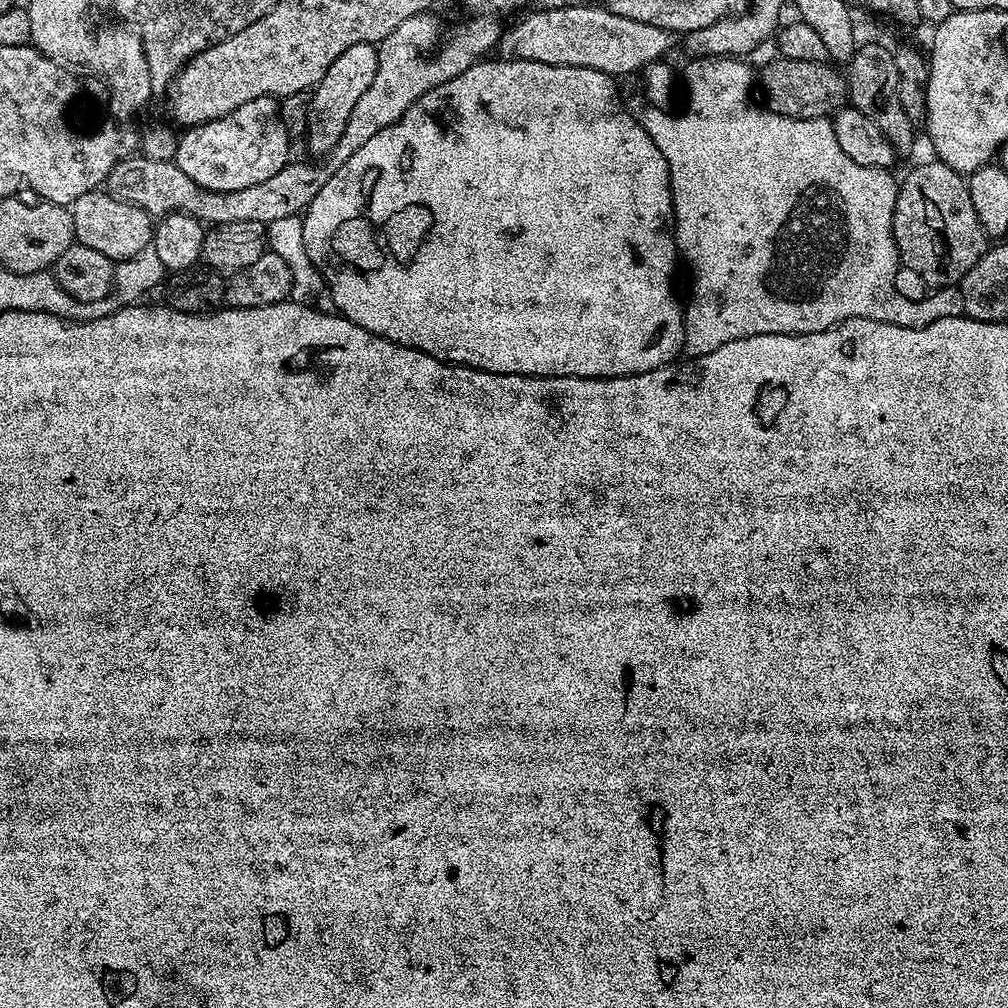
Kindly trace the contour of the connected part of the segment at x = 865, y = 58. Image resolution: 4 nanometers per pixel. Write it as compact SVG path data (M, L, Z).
M861 43L846 65L846 79L851 107L866 114L866 118L870 118L870 122L882 130L897 153L910 151L916 140L916 132L912 129L915 128L914 122L902 110L902 102L898 99L898 66L894 66L893 49L883 48L880 44Z

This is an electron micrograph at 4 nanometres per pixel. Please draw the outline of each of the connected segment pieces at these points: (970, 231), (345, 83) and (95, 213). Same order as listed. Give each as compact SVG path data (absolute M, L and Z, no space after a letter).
M932 158L929 159L929 164L920 164L917 168L912 168L905 174L904 180L899 181L896 189L896 205L894 206L894 218L892 219L892 233L894 234L894 242L896 248L900 251L900 262L905 269L909 268L912 272L917 272L922 279L928 284L944 284L943 286L956 286L959 285L962 277L970 270L970 266L974 266L984 257L985 252L990 247L990 237L985 232L982 222L978 222L978 213L974 210L974 202L970 202L970 190L968 189L968 181L961 173L956 172L950 166L941 164L939 160Z
M358 43L350 46L345 53L330 64L330 69L316 84L309 95L307 108L307 130L304 135L307 151L316 158L322 158L333 149L342 136L349 121L350 112L354 110L359 95L370 86L377 70L377 47L373 44Z
M107 190L82 194L82 198L72 203L70 211L74 218L76 240L106 254L106 258L110 258L113 262L129 260L131 256L137 256L142 249L151 245L154 231L153 217L138 206L114 198Z

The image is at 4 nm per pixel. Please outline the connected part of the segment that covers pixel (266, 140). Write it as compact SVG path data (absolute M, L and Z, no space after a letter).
M270 96L254 98L254 102L246 102L246 106L238 106L238 110L222 118L189 127L185 132L188 133L181 135L176 145L176 165L182 170L182 174L192 178L199 188L211 192L234 192L246 190L246 186L258 186L258 182L266 182L266 178L278 174L278 170L282 170L288 163L287 146L290 137L280 120L280 105Z

